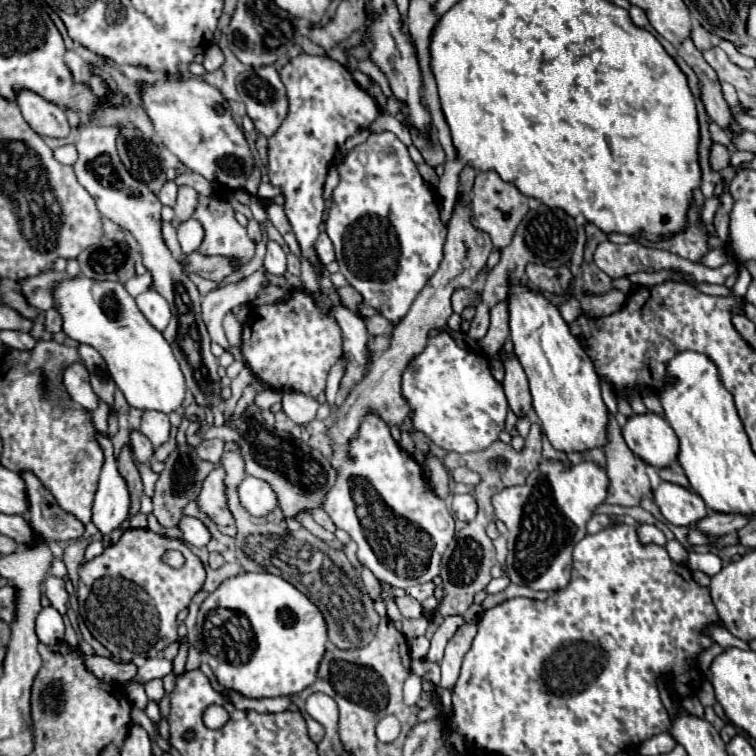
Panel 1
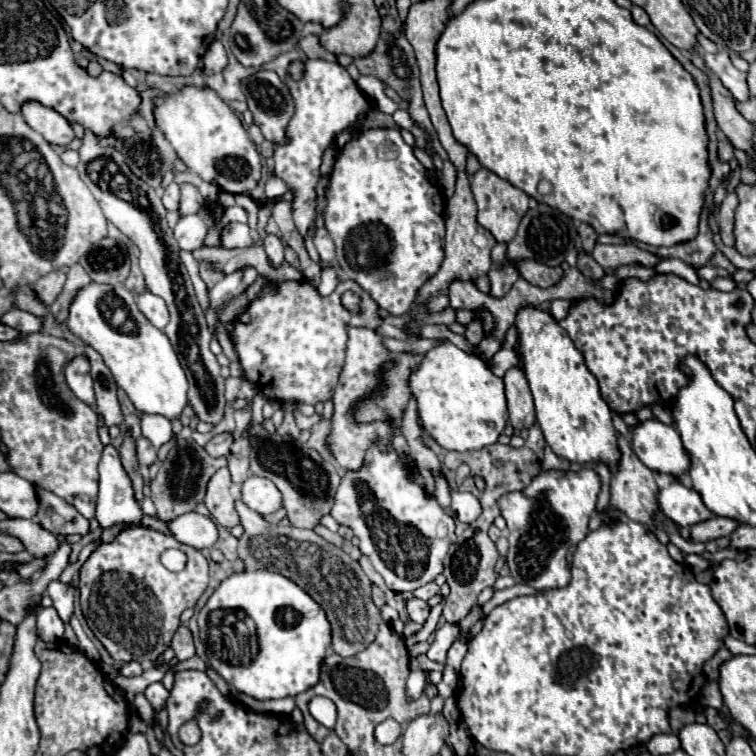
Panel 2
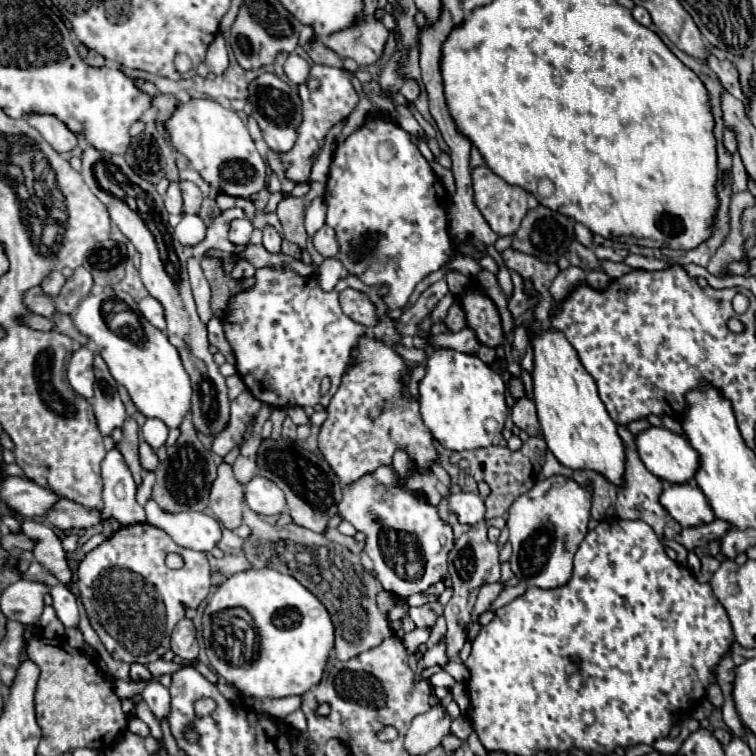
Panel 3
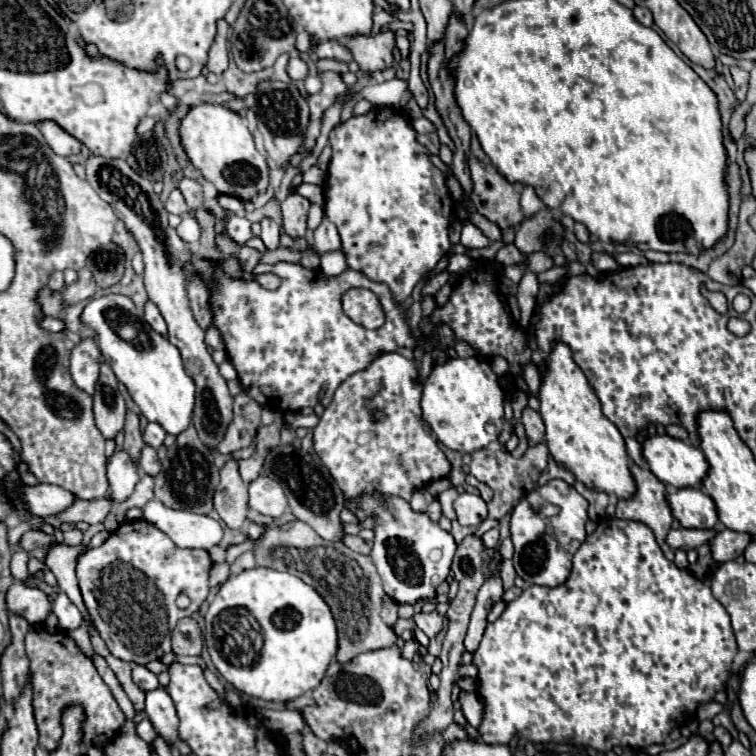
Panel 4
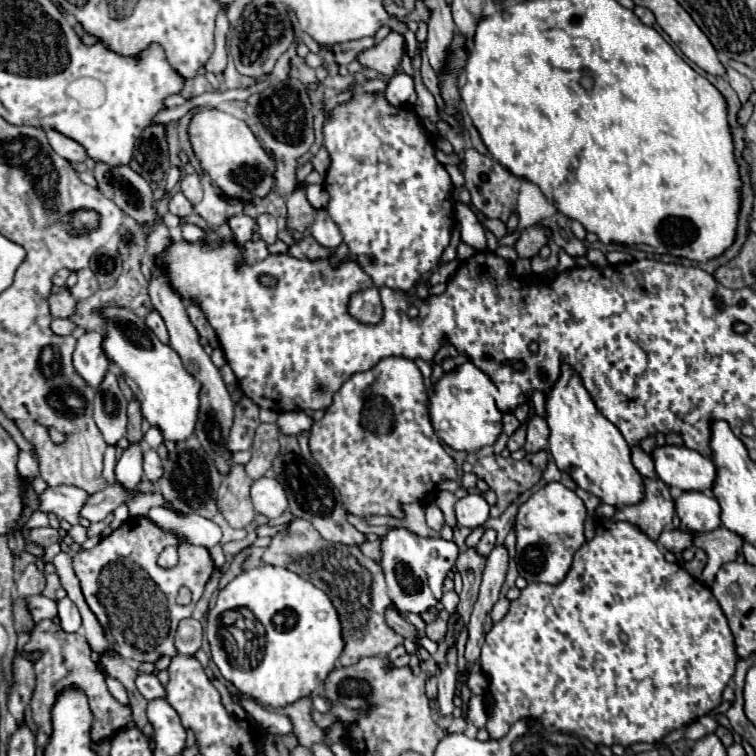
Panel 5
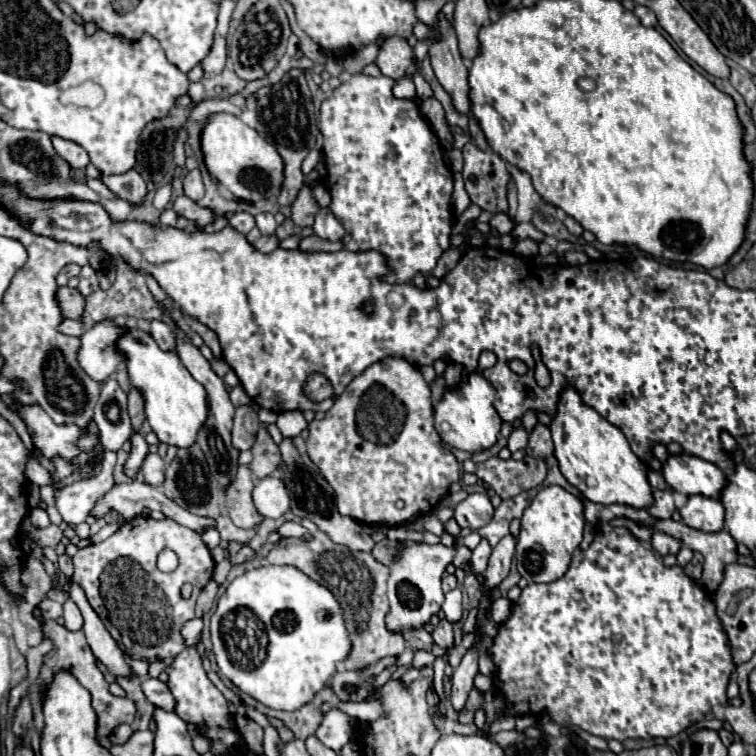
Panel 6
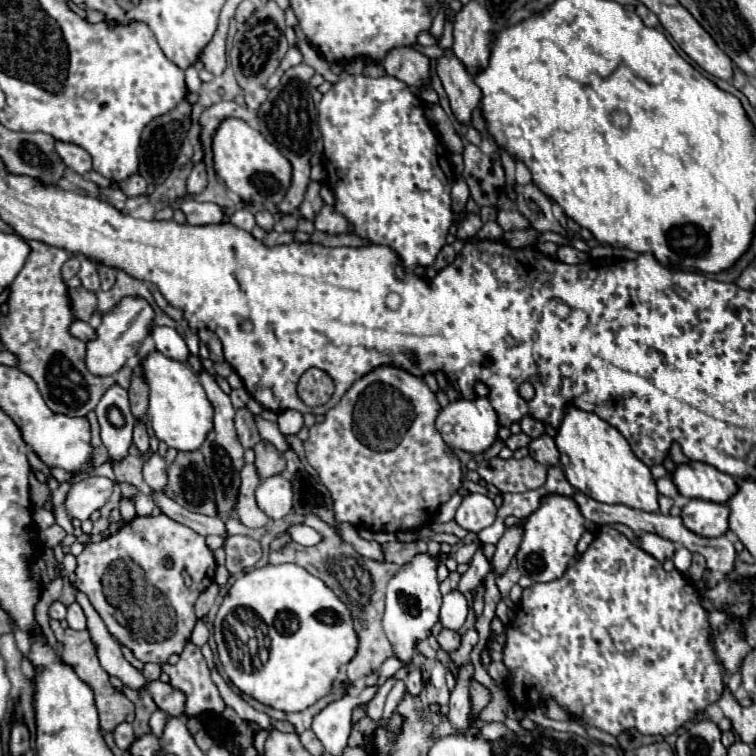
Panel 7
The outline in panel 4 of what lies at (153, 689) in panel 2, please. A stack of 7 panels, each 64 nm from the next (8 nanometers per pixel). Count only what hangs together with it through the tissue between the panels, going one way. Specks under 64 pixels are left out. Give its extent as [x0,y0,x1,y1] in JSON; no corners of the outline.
[146,686,178,744]

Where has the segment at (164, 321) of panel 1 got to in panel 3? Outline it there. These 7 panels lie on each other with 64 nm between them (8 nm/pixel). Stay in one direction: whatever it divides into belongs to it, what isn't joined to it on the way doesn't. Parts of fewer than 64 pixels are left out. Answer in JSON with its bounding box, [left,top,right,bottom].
[138,296,166,330]

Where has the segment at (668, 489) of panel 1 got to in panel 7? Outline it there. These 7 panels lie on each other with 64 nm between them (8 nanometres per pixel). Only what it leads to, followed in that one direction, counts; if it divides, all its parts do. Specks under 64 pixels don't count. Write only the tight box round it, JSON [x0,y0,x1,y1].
[682,498,728,536]

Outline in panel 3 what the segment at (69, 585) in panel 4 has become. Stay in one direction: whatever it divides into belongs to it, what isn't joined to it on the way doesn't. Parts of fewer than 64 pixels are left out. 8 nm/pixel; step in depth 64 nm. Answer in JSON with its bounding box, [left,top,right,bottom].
[20,520,72,584]

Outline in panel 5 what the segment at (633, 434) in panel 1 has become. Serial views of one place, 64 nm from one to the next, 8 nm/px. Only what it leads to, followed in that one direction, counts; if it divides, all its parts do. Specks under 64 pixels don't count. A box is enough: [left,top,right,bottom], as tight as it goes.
[650,444,716,492]

